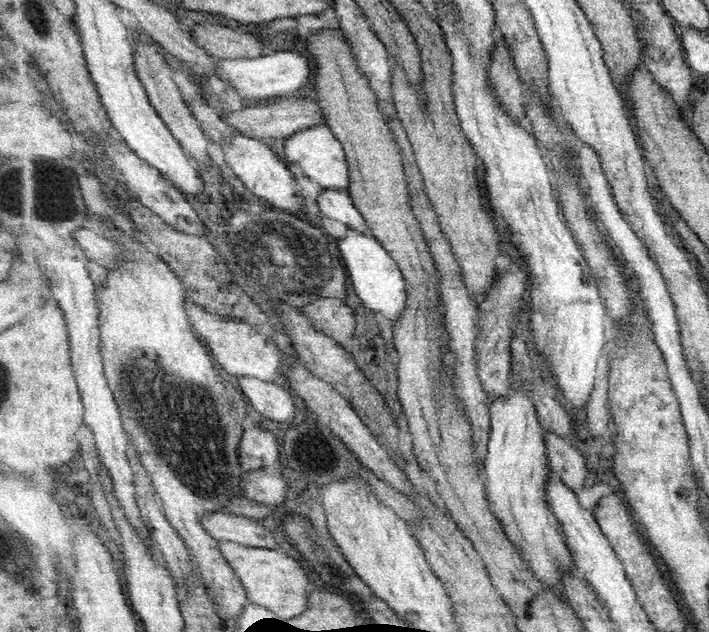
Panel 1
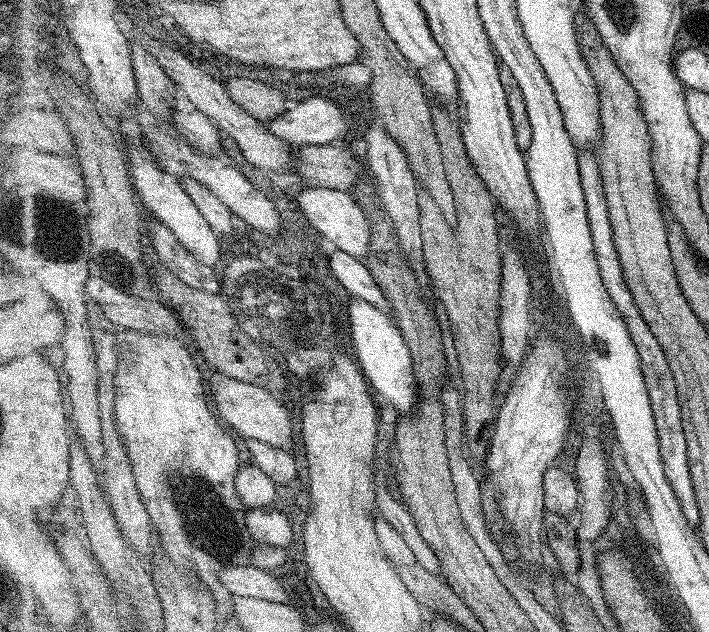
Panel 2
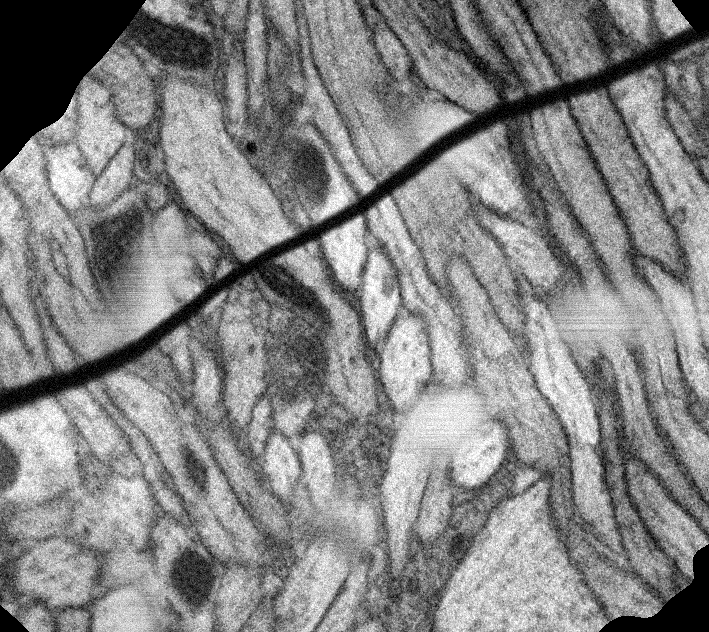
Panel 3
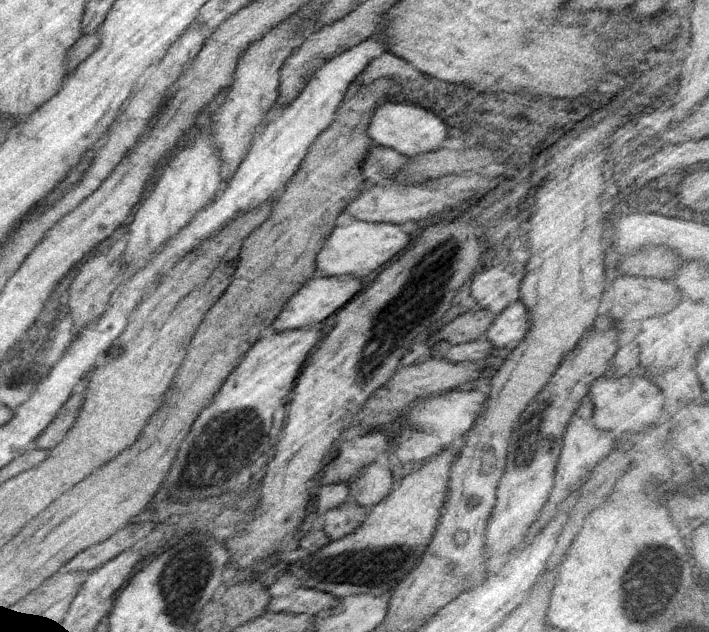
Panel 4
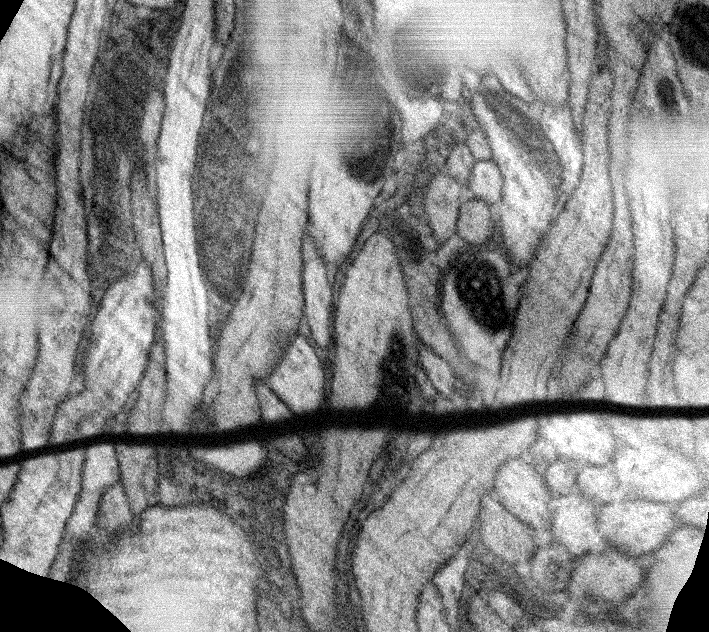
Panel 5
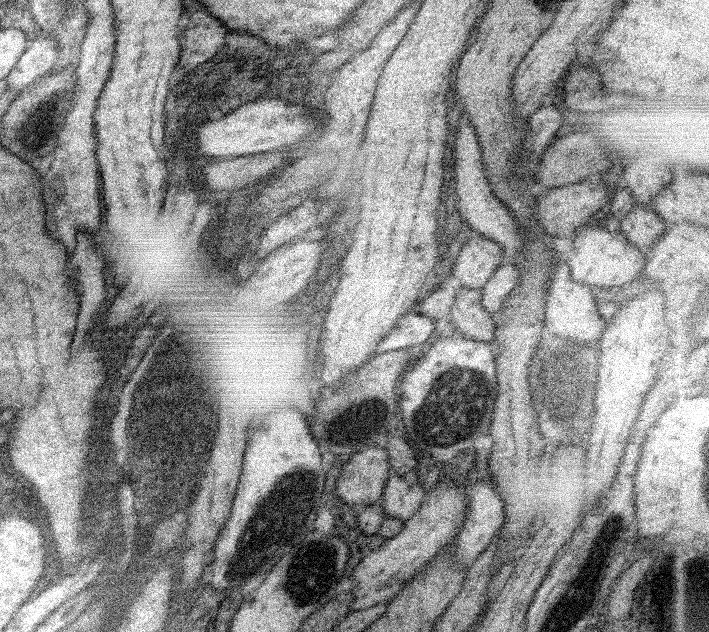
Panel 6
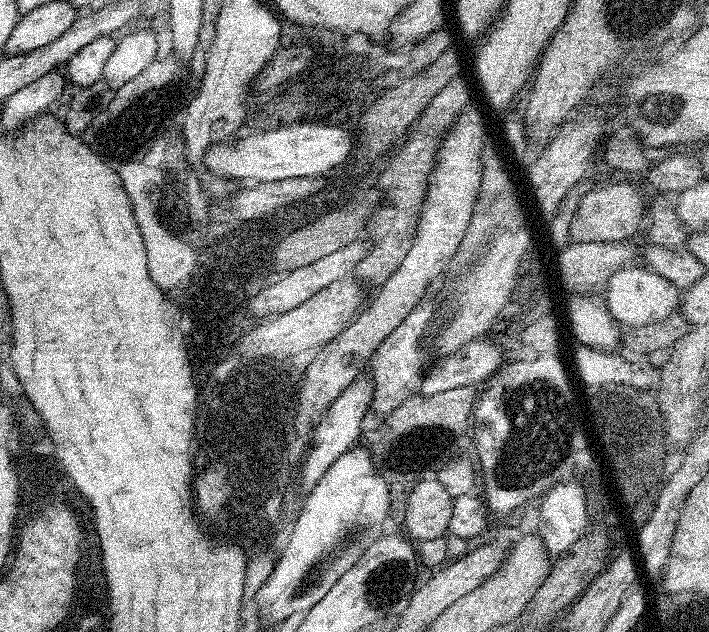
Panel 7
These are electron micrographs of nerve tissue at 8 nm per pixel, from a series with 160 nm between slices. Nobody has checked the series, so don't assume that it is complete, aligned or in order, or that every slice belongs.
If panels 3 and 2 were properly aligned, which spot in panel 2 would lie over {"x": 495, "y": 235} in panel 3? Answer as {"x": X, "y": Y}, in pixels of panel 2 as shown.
{"x": 509, "y": 264}

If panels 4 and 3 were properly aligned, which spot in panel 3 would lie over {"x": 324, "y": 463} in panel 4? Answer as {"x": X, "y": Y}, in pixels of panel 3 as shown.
{"x": 240, "y": 241}

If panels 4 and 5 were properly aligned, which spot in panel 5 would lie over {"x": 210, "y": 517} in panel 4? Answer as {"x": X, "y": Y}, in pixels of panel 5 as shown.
{"x": 399, "y": 84}

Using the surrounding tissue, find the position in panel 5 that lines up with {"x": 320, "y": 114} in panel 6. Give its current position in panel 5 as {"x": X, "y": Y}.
{"x": 240, "y": 460}

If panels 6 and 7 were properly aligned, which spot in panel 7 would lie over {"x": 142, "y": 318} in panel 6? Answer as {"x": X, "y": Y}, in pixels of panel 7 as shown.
{"x": 219, "y": 334}

